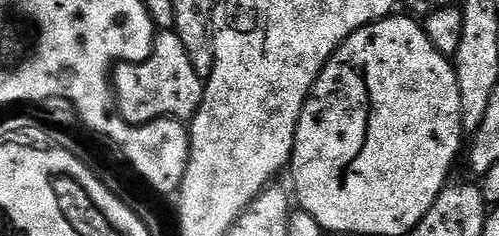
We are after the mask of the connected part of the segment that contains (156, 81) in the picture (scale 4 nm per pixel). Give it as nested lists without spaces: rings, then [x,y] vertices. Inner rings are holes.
[[[162,31],[155,36],[154,50],[150,52],[148,60],[123,61],[113,70],[112,88],[116,94],[116,109],[122,114],[129,125],[141,125],[148,121],[159,119],[190,119],[202,106],[204,81],[196,75],[192,63],[188,59],[188,51],[177,32]]]

